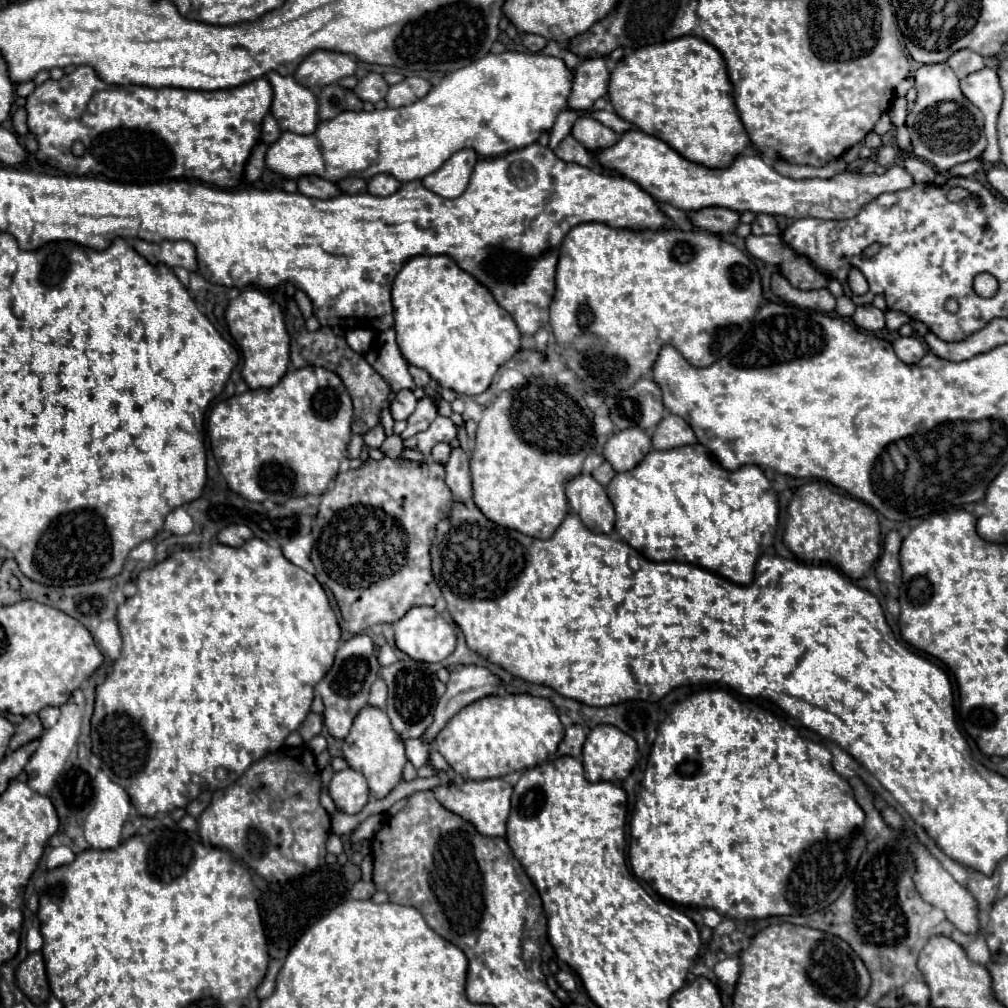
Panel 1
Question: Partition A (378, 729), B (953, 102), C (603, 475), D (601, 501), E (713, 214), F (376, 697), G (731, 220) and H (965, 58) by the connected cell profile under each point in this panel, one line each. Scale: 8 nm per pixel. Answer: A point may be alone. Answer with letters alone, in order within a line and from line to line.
A
B
C
D
E G
F
H

